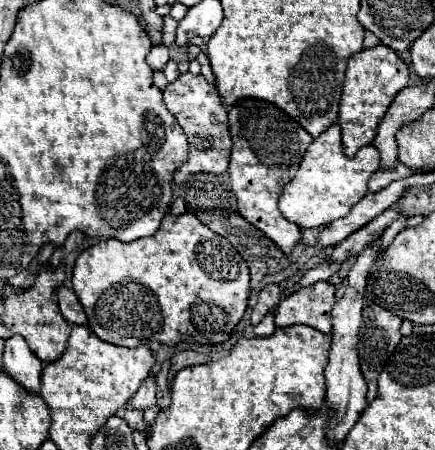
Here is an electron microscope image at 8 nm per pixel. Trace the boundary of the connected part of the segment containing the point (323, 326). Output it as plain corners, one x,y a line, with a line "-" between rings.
316,282
312,286
300,288
278,304
274,310
276,326
306,324
324,334
332,332
332,306
336,304
334,286
330,282

